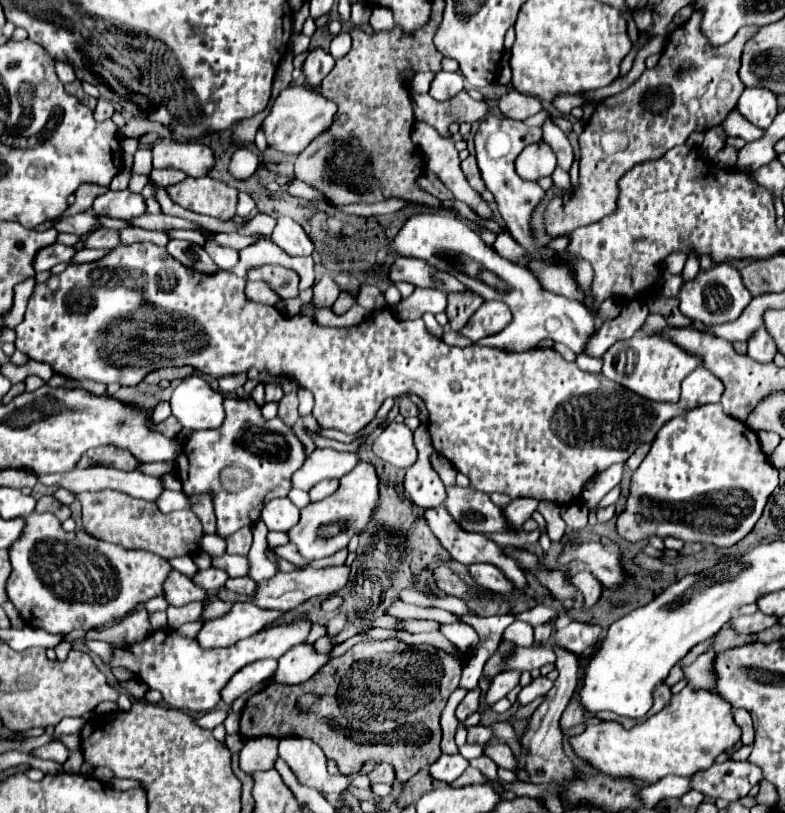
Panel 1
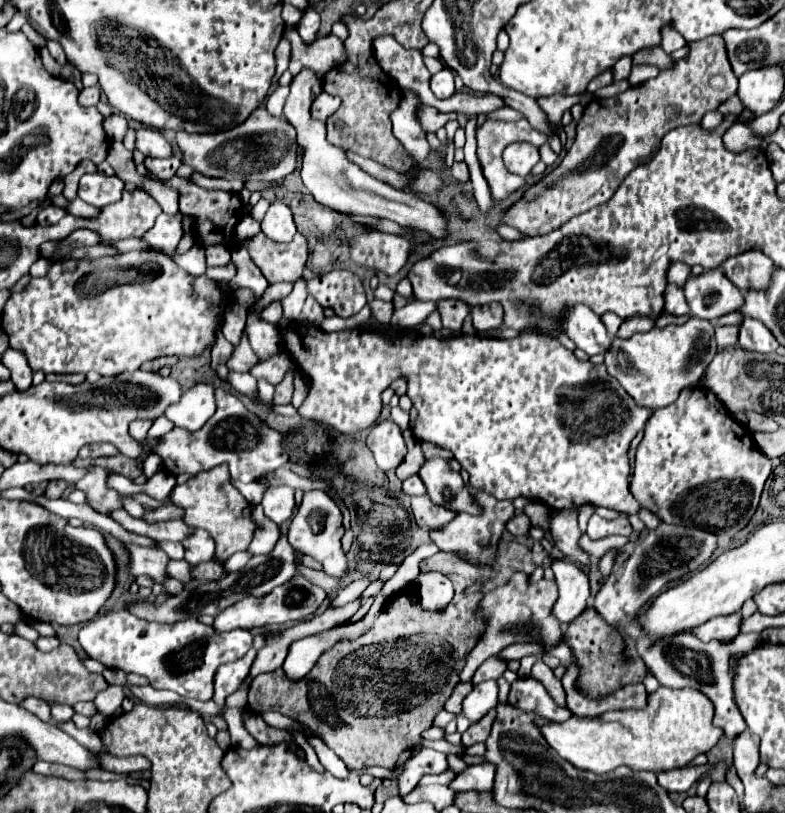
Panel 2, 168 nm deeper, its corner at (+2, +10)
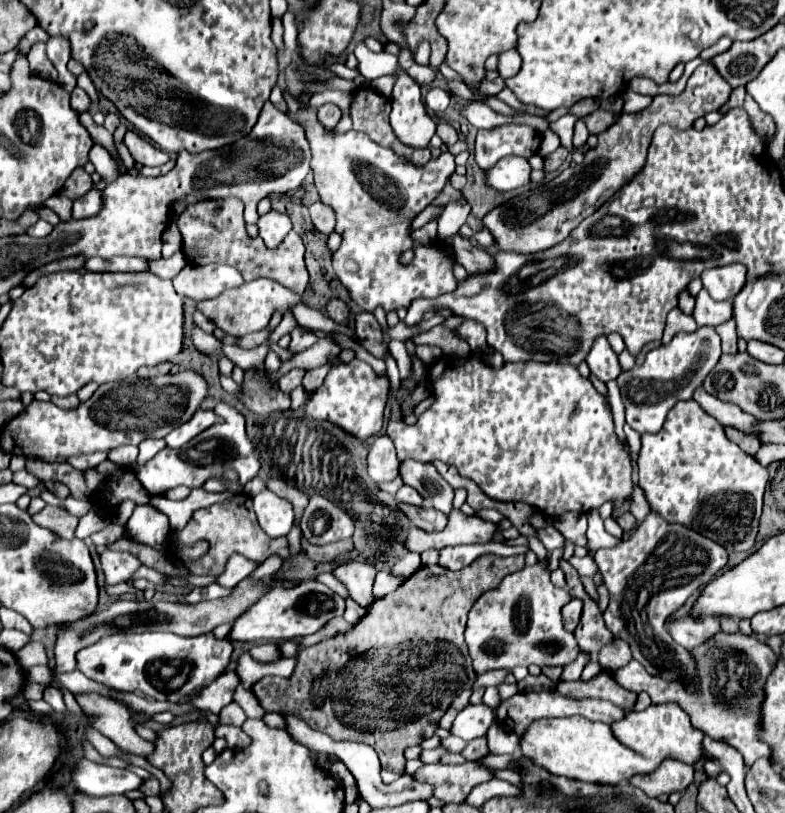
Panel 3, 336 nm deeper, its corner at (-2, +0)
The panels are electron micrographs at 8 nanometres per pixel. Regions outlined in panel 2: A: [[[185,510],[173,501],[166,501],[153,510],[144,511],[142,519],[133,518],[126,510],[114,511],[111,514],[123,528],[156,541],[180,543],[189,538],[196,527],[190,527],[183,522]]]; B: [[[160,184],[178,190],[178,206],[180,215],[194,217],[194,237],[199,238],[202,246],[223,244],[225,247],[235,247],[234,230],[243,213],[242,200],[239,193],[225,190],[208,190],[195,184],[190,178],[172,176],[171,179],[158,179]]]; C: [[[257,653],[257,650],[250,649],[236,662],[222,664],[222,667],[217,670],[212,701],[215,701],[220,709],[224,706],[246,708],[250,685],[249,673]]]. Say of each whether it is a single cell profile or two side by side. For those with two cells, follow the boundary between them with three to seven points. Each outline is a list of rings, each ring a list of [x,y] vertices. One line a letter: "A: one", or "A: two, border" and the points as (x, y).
A: two, border (142, 519), (151, 523), (182, 519)
B: one
C: two, border (248, 679), (225, 699), (225, 705)

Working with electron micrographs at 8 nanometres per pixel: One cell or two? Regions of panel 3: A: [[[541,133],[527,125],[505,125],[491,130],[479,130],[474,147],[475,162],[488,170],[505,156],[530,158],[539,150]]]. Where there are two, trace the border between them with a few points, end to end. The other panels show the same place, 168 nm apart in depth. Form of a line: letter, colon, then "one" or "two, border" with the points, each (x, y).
A: one

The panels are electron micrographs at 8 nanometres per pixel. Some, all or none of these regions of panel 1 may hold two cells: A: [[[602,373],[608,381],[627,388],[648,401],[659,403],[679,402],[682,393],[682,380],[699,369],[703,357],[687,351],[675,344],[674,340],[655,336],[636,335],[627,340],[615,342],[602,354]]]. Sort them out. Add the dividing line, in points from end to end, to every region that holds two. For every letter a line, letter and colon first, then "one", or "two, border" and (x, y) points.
A: one

